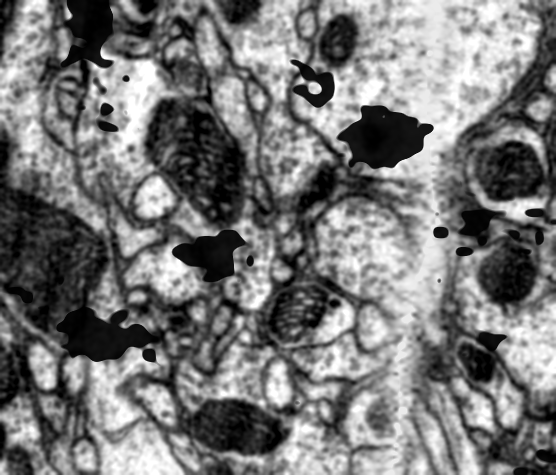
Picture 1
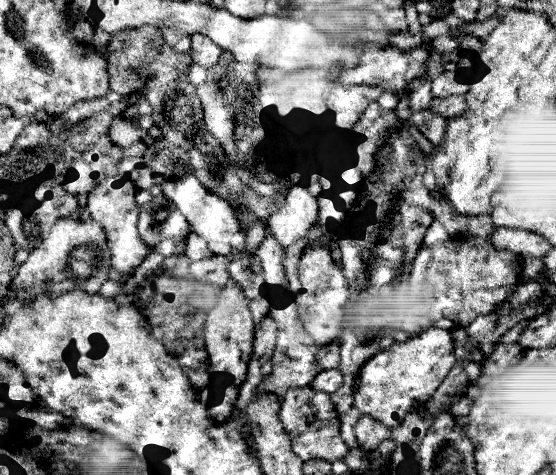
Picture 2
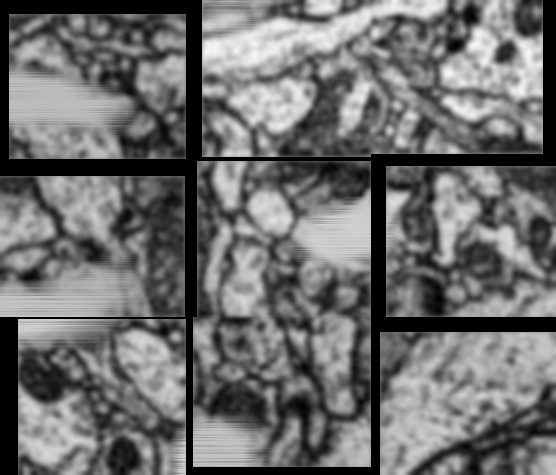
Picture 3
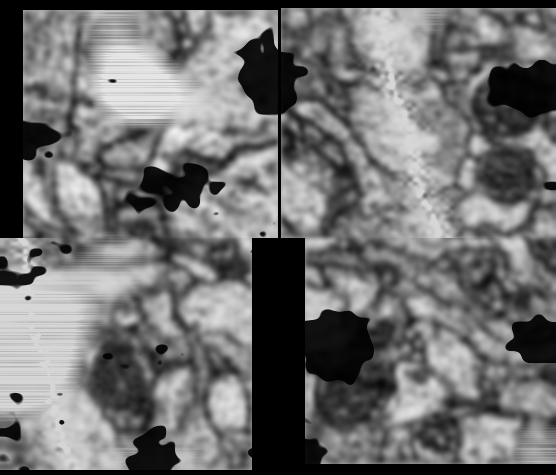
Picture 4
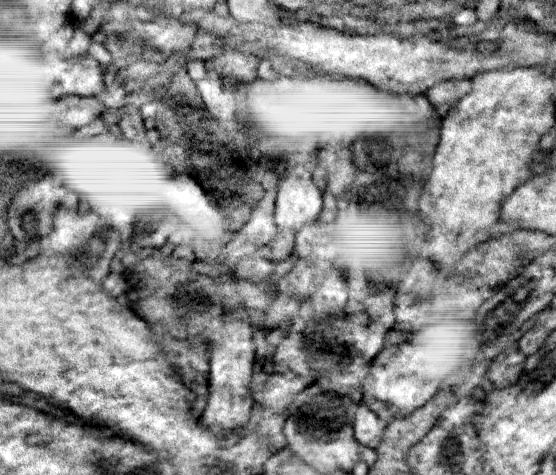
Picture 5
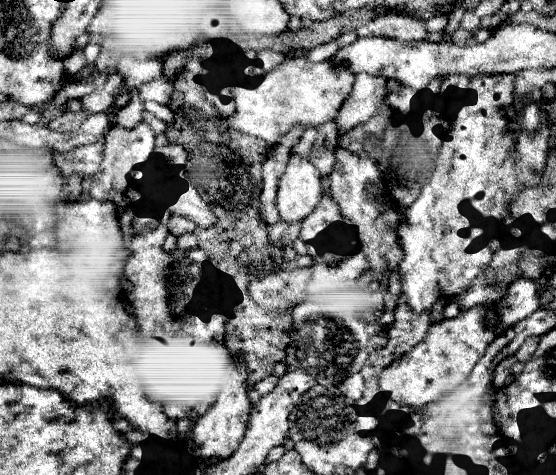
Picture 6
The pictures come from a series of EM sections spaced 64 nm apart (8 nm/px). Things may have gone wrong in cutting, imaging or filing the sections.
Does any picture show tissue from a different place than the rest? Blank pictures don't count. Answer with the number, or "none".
1

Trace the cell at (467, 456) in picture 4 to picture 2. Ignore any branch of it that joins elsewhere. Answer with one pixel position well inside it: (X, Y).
(76, 254)

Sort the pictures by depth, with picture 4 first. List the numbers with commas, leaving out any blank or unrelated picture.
4, 6, 5, 3, 2

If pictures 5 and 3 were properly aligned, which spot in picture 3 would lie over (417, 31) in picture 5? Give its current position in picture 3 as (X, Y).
(147, 45)

